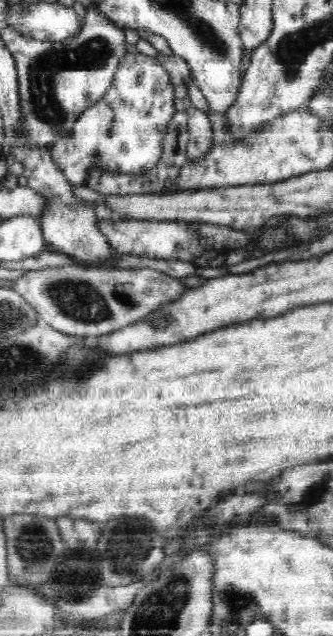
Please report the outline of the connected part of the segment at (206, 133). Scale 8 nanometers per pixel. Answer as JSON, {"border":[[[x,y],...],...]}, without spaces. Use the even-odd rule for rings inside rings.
{"border":[[[186,105],[188,114],[188,130],[190,143],[187,149],[188,159],[196,159],[203,156],[212,147],[212,127],[209,116],[195,107]]]}

